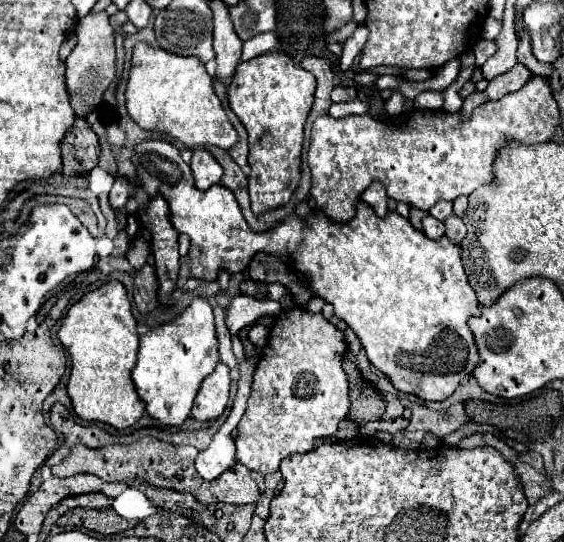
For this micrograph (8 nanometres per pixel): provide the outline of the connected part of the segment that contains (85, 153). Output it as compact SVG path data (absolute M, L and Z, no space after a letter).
M75 117L73 127L61 141L63 173L89 173L99 159L99 139L85 117Z

